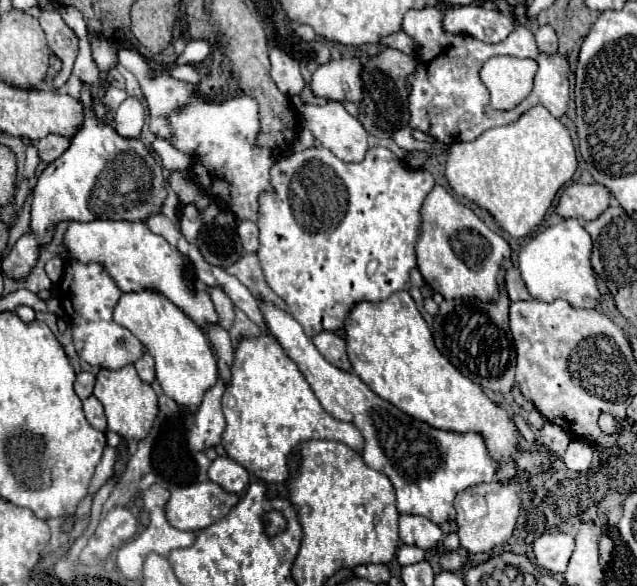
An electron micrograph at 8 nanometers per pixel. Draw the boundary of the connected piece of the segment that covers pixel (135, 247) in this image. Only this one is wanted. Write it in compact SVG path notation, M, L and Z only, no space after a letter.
M95 219L91 223L69 221L69 229L63 235L63 247L65 247L69 259L75 259L79 263L93 261L93 263L103 265L105 271L111 275L111 279L117 283L117 287L121 291L137 291L137 289L143 289L143 287L151 287L151 289L163 293L167 299L171 299L177 307L181 307L199 327L205 321L217 323L217 313L215 313L215 307L213 307L209 295L205 291L193 291L189 287L189 279L185 275L185 261L183 261L181 253L177 249L171 249L171 245L161 235L151 233L147 229L147 225L141 223L141 221L137 221L137 223L131 223L131 221L111 221L111 219Z

